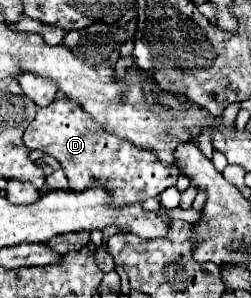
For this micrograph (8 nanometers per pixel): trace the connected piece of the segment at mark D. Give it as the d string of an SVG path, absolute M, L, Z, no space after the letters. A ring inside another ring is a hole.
M56 100L50 106L40 108L22 138L26 148L36 148L60 162L70 190L82 192L94 184L100 184L106 188L110 206L114 208L160 196L168 186L174 186L180 176L176 166L162 164L152 152L144 152L132 142L100 130L72 100Z

